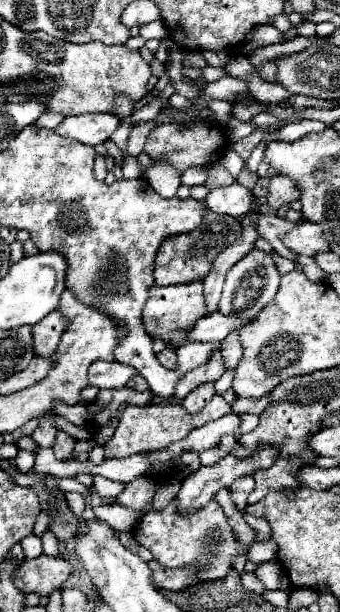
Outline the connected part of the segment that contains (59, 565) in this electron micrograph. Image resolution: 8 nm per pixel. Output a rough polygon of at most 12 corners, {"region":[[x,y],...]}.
{"region":[[62,556],[24,560],[16,586],[50,596],[74,574]]}

